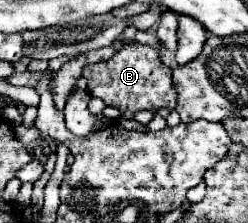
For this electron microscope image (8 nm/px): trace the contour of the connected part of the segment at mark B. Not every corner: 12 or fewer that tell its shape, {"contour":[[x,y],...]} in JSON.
{"contour":[[124,42],[88,64],[88,92],[126,114],[174,110],[178,92],[154,46]]}

